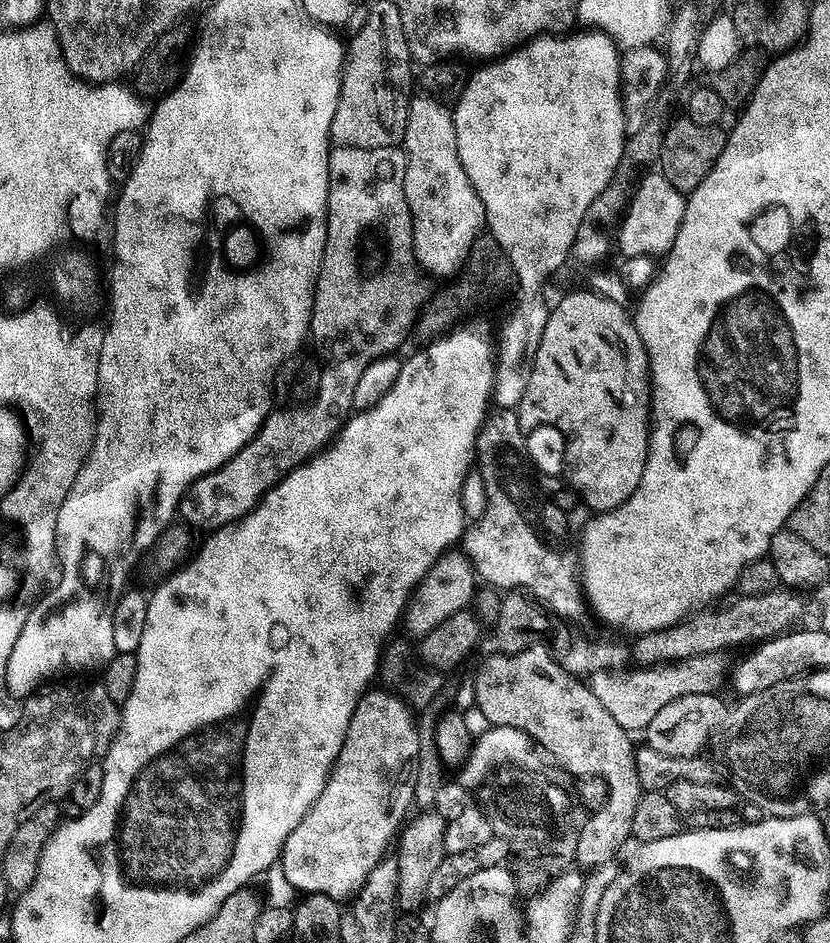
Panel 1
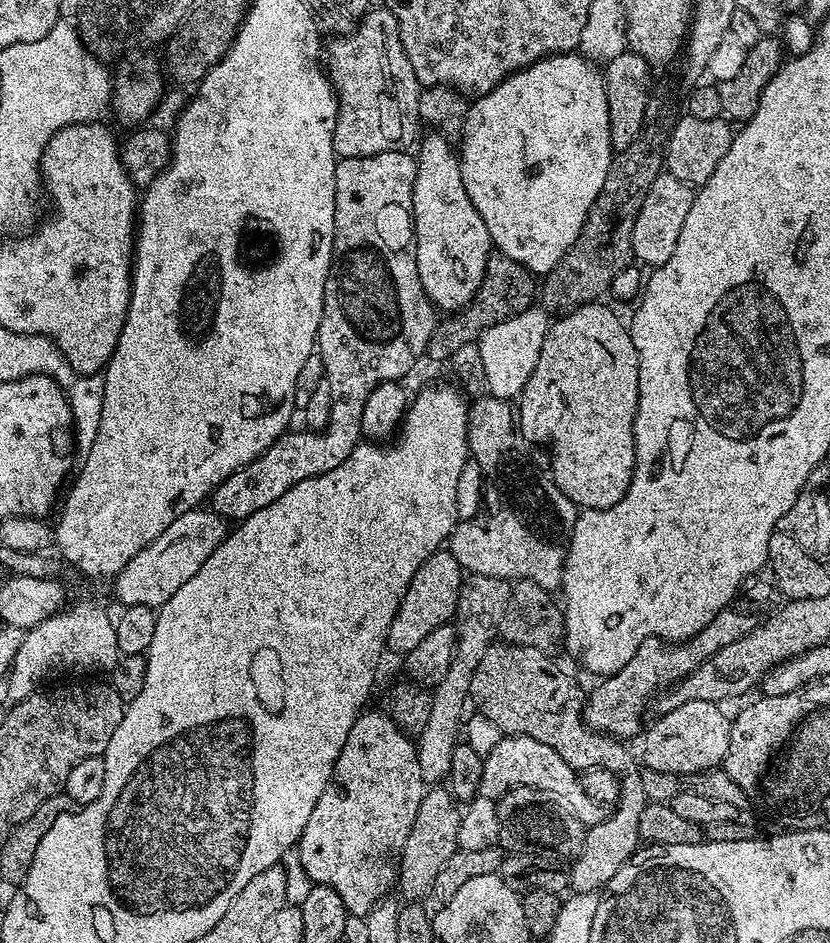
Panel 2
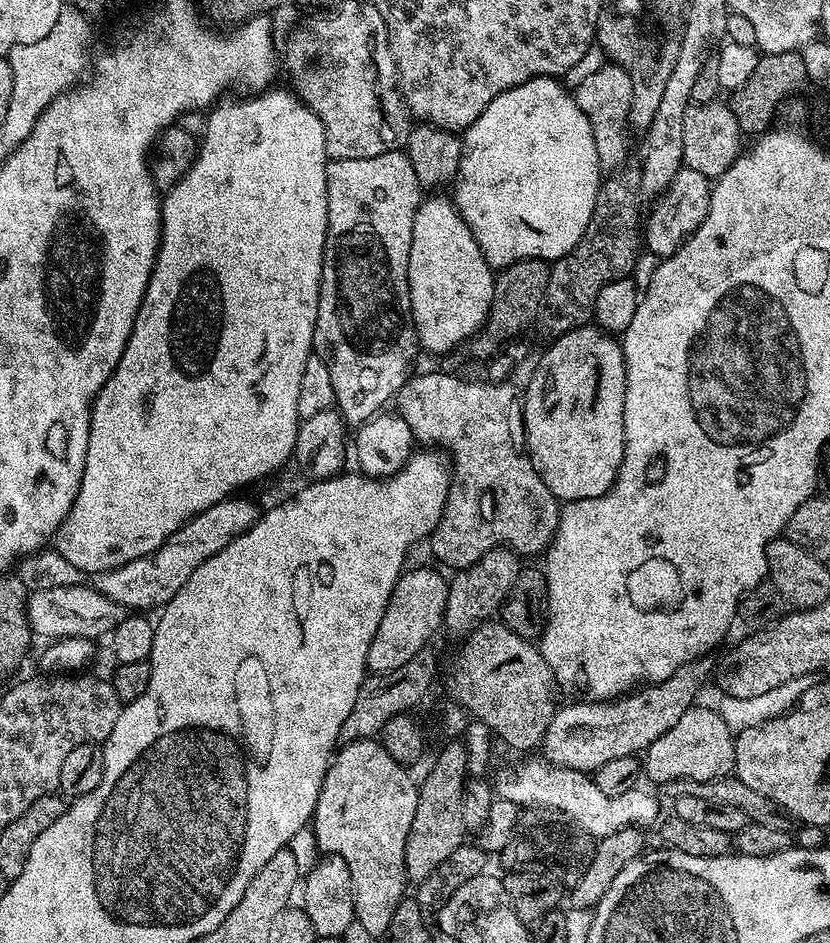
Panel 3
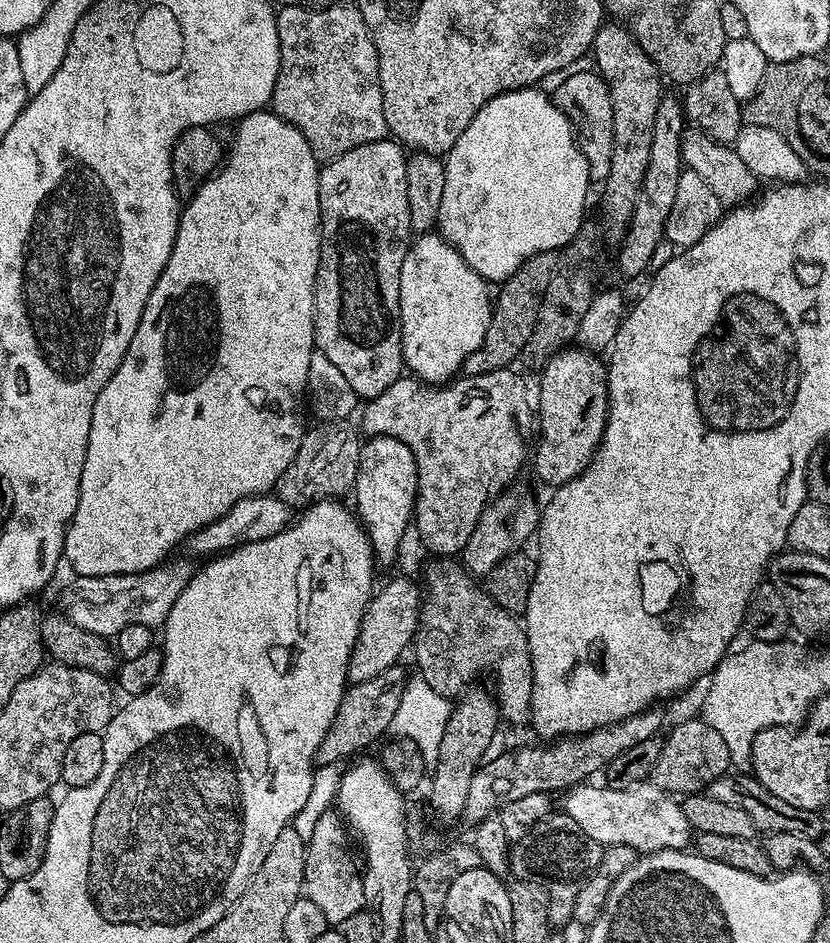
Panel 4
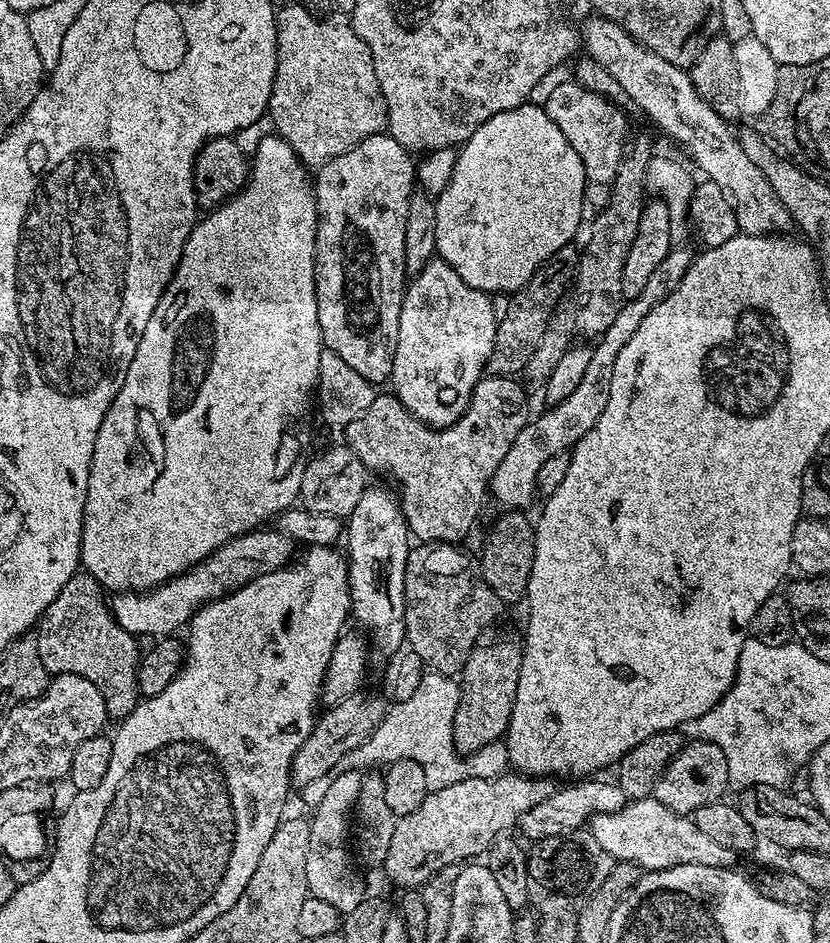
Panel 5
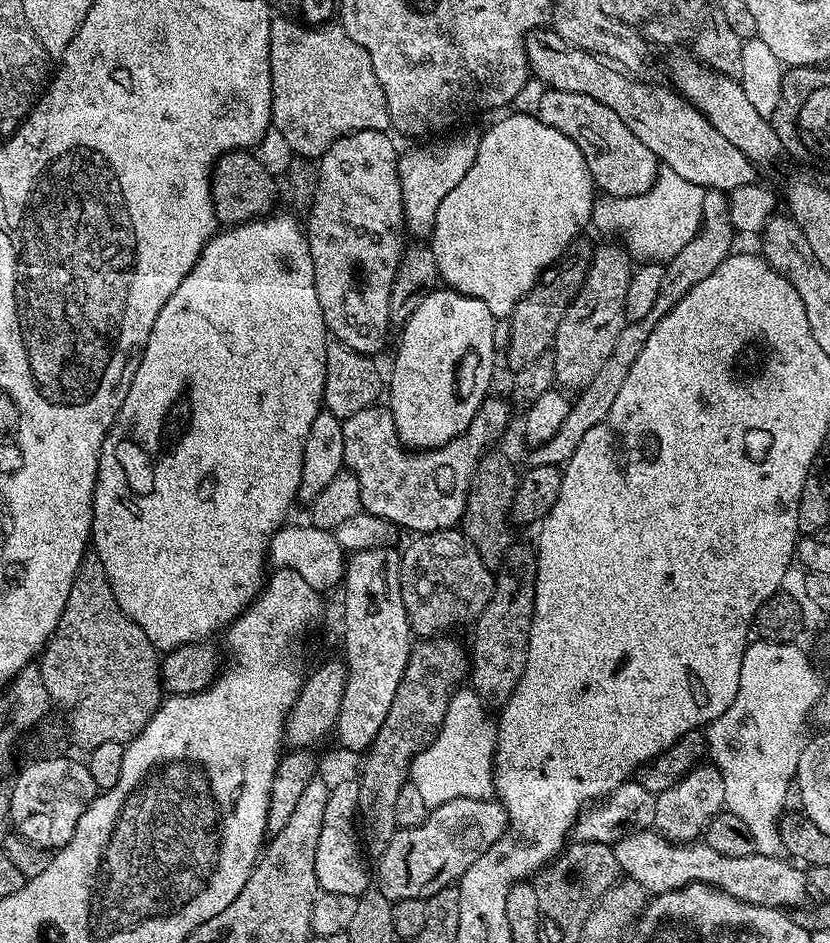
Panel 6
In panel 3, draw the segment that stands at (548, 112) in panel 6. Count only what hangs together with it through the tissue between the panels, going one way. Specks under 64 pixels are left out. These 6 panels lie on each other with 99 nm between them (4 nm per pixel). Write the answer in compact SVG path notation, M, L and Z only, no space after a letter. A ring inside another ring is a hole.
M605 62L601 68L594 70L594 74L582 78L582 82L575 85L574 95L578 102L578 110L582 110L582 114L586 114L590 122L594 150L598 152L601 169L608 174L615 173L625 163L624 155L628 152L628 140L624 137L624 131L629 131L630 128L628 122L632 102L630 74L615 62Z

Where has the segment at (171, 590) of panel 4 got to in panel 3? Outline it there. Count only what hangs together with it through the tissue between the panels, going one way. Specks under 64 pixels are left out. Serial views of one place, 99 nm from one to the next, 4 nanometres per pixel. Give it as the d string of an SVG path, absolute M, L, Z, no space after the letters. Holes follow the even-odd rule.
M88 584L54 587L51 590L31 592L25 608L27 610L28 624L31 626L33 633L37 637L46 637L46 640L64 639L66 637L86 637L91 640L98 640L98 637L112 633L126 616L126 610L120 604L106 598L105 595L98 593L98 591L94 591L91 585Z

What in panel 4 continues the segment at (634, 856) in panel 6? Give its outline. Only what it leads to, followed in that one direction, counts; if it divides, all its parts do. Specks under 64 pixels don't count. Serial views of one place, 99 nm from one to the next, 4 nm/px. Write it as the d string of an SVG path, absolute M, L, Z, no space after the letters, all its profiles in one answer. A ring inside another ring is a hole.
M585 782L567 789L567 796L564 808L569 818L577 824L573 825L602 846L630 846L637 854L666 852L687 849L694 836L677 797L663 792L651 782L639 784L630 790L614 790L607 786L595 788L592 782Z

